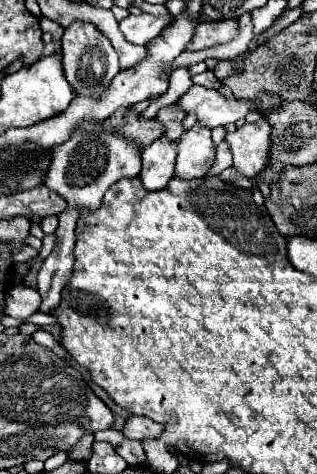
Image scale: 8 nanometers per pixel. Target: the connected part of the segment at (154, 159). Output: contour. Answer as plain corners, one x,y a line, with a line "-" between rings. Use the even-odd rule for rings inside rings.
161,136
143,150
141,154
143,168
141,168
139,180
145,190
149,192
163,190
167,182
173,178
173,168
175,168
175,146
173,144
175,142
169,142

